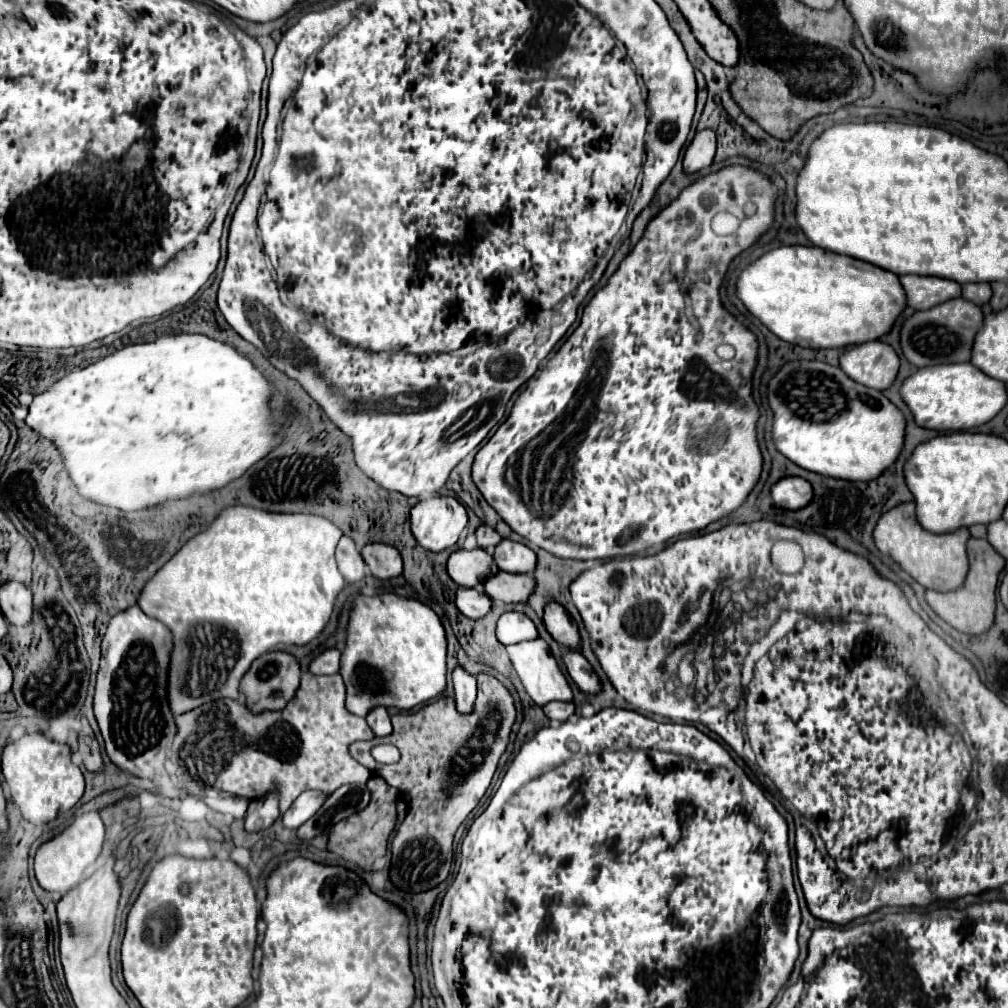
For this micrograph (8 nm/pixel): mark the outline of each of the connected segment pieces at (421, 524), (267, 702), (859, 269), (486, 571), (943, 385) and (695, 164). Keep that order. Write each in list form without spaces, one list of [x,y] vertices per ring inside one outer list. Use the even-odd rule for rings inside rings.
[[[453,496],[419,500],[411,510],[411,534],[429,552],[453,548],[467,526],[467,512]]]
[[[285,652],[263,654],[251,664],[251,668],[241,680],[241,686],[239,686],[241,700],[253,714],[261,714],[267,710],[273,710],[273,712],[283,710],[295,698],[295,692],[299,688],[299,678],[301,678],[299,662],[293,656]]]
[[[779,246],[765,252],[739,274],[737,298],[777,338],[813,350],[843,348],[849,344],[877,340],[891,330],[891,324],[905,308],[905,292],[893,272],[851,256],[827,252],[817,246]]]
[[[481,548],[455,550],[447,560],[447,574],[459,586],[473,588],[481,584],[481,580],[487,580],[489,576],[493,576],[495,572],[497,572],[497,566],[491,554],[487,554]]]
[[[971,362],[957,364],[937,364],[919,368],[911,374],[899,388],[903,402],[909,406],[917,426],[939,430],[939,432],[955,432],[967,430],[991,420],[1007,402],[1005,384],[983,374]]]
[[[711,130],[697,132],[685,152],[683,170],[687,174],[695,174],[695,172],[711,166],[713,158],[715,158],[715,134]]]

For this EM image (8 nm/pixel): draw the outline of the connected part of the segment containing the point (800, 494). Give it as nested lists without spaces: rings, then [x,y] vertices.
[[[781,478],[769,490],[771,500],[777,508],[783,510],[799,510],[809,504],[811,500],[811,486],[803,478]]]

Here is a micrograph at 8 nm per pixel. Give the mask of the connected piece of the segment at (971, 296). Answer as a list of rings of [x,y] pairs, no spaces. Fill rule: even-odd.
[[[971,282],[971,284],[963,284],[961,286],[961,298],[981,306],[987,304],[991,298],[991,286],[985,282]]]

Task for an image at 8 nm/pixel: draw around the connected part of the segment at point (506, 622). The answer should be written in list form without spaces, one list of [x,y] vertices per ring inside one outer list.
[[[505,612],[501,614],[499,622],[497,622],[497,630],[495,636],[501,644],[515,644],[515,642],[523,642],[523,640],[533,640],[537,638],[537,628],[535,624],[521,612]]]

